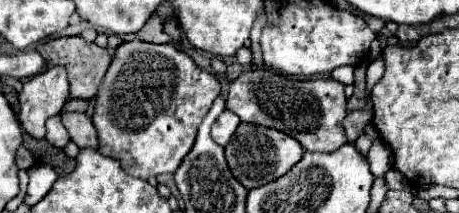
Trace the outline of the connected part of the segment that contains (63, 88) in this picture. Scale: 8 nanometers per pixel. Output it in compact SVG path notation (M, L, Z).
M62 66L48 68L42 74L36 74L34 78L24 82L24 88L20 92L20 124L22 128L34 136L44 138L46 128L44 122L50 116L60 114L62 106L66 104L70 86L66 78L66 70Z

